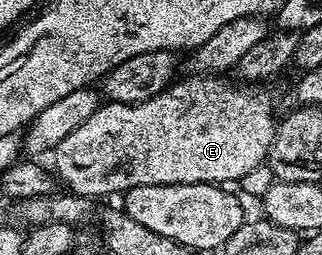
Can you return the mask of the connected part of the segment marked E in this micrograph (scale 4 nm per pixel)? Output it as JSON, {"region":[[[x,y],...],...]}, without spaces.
{"region":[[[222,74],[217,75],[191,75],[187,79],[180,78],[171,84],[161,93],[157,93],[155,97],[149,97],[147,101],[140,103],[112,103],[104,102],[96,112],[79,128],[73,130],[69,136],[57,144],[53,150],[55,157],[54,174],[57,176],[58,182],[63,183],[68,192],[72,195],[85,195],[88,197],[96,197],[95,195],[115,195],[126,193],[131,187],[140,187],[141,185],[173,185],[174,183],[213,183],[216,185],[231,185],[234,181],[241,181],[245,177],[245,173],[264,166],[268,162],[271,146],[275,141],[277,132],[277,118],[271,112],[271,99],[267,95],[254,95],[254,90],[248,89],[246,86],[240,85],[238,82],[230,83],[227,77]]]}

